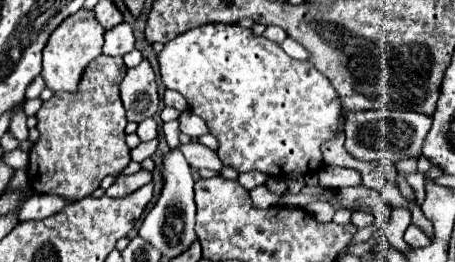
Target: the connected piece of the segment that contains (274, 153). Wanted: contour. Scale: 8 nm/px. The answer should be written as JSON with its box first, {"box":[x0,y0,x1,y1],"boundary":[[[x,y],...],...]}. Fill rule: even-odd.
{"box":[158,23,340,177],"boundary":[[[220,23],[200,25],[178,35],[164,45],[158,61],[162,83],[182,93],[190,111],[202,117],[208,131],[218,139],[218,157],[224,165],[232,165],[236,171],[258,169],[278,177],[286,177],[292,171],[306,175],[322,165],[320,147],[324,139],[334,135],[334,127],[340,119],[340,99],[332,83],[308,61],[288,57],[278,43],[262,35],[256,37],[250,29]]]}

